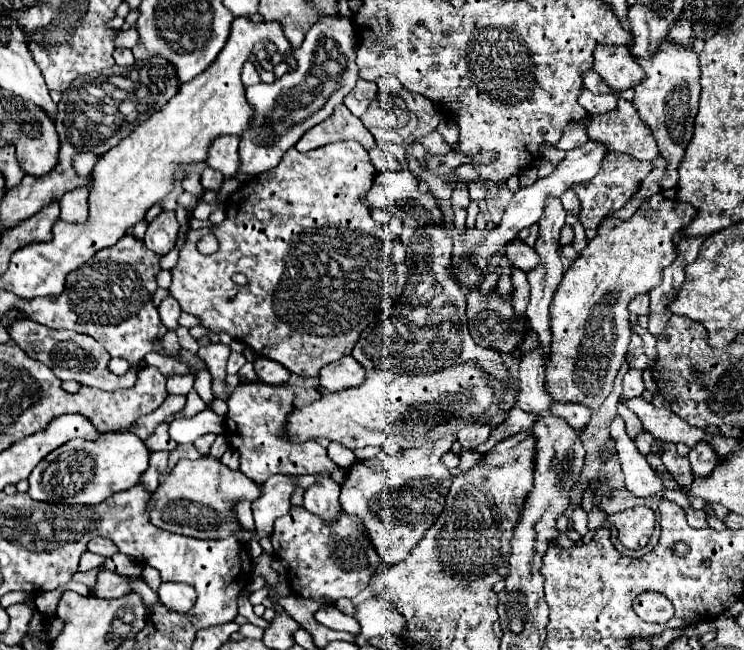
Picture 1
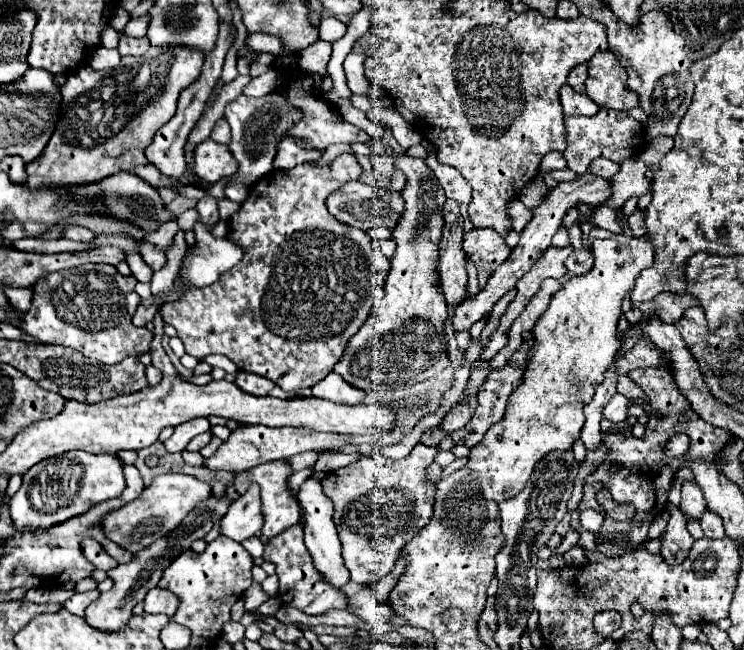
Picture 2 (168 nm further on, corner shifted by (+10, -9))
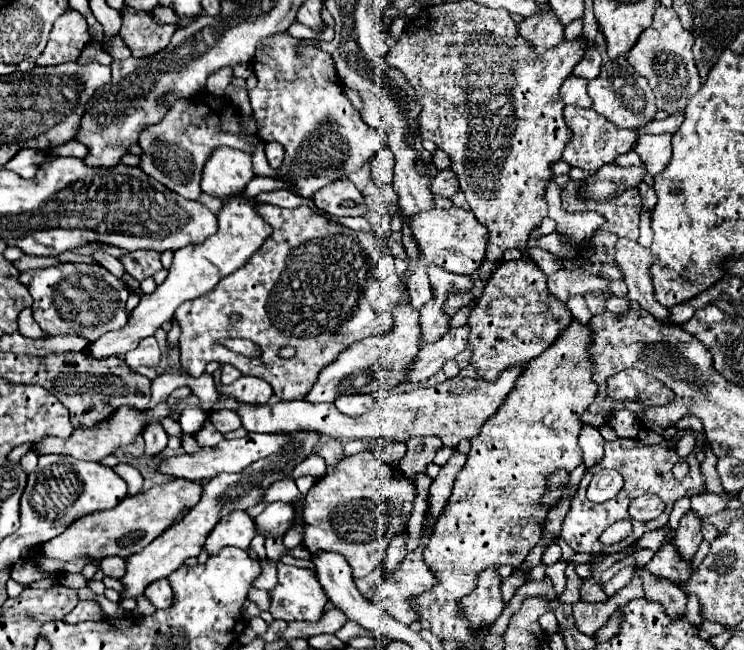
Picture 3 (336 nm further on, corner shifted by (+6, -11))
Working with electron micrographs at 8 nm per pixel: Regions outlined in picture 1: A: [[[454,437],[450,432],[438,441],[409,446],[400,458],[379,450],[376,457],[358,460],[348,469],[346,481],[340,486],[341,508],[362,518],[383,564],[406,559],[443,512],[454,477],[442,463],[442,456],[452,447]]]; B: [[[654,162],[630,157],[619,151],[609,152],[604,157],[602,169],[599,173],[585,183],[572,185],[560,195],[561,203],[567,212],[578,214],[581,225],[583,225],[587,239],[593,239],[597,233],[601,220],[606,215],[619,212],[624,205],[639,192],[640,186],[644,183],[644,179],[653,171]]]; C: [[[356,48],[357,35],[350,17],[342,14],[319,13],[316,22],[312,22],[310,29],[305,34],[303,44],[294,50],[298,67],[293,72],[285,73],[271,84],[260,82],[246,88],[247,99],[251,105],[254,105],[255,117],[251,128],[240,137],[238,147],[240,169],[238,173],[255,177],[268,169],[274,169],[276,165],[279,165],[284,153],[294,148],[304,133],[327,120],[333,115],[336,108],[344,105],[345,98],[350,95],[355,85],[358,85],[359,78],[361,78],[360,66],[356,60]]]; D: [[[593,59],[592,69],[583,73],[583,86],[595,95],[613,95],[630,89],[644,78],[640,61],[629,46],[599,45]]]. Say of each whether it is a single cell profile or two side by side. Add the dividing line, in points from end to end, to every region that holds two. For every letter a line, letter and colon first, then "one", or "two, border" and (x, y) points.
A: one
B: two, border (572, 188), (579, 203), (578, 214)
C: one
D: two, border (592, 69), (603, 80), (615, 92)

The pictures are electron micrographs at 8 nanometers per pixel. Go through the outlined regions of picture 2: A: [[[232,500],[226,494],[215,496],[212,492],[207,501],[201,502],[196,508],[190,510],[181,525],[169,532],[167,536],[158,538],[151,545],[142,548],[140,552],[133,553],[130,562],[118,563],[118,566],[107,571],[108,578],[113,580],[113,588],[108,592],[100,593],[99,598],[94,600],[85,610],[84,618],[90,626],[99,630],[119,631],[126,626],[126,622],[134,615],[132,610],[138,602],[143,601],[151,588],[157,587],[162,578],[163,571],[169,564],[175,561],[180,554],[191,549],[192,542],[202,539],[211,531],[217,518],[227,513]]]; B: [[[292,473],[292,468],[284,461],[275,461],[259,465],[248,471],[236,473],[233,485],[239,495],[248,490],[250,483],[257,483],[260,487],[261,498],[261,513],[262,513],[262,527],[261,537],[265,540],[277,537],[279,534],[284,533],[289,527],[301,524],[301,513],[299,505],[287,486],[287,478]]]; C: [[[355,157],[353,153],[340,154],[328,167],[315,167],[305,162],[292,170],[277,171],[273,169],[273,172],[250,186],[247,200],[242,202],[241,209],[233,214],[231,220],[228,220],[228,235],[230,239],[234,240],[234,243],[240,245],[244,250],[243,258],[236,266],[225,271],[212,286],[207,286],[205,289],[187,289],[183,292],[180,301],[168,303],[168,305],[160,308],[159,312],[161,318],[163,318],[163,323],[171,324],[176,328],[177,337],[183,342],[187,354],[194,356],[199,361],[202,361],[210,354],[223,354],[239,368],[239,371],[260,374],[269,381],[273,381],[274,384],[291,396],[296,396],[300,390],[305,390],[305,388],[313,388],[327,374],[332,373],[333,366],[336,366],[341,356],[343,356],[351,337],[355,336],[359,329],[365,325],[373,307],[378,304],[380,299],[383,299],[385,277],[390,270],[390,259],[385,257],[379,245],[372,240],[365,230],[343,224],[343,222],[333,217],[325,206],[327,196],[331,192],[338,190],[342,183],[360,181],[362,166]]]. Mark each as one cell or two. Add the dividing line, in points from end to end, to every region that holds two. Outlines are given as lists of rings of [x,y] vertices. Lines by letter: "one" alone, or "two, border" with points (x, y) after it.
A: one
B: one
C: one

